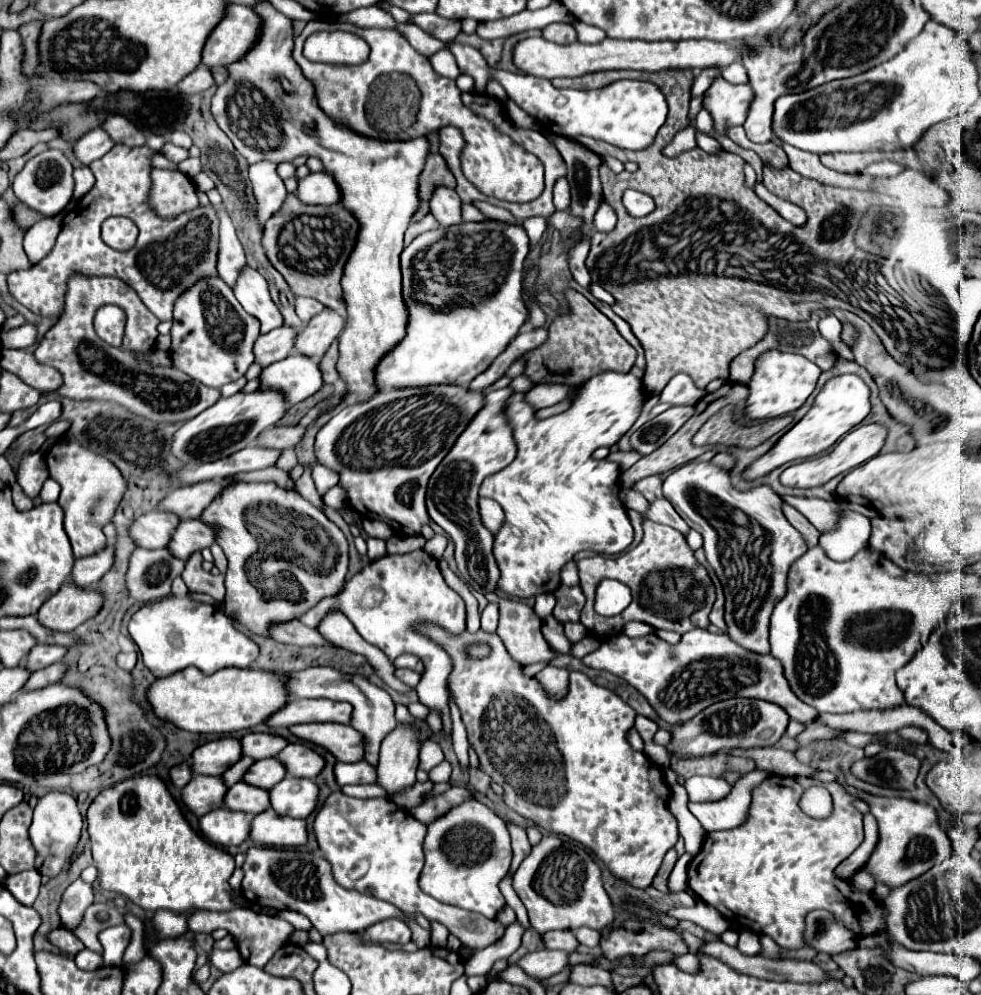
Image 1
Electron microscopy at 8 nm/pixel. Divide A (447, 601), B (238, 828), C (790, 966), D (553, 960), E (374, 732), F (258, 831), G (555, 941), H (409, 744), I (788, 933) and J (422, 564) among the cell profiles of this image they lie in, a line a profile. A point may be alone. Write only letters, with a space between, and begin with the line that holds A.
A J
B
C
D
E
F
G
H
I

